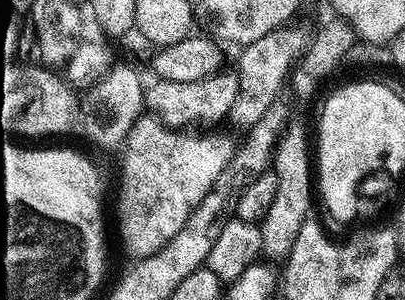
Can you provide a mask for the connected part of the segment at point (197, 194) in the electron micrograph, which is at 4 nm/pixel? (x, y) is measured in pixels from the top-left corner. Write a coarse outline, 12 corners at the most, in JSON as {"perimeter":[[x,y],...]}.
{"perimeter":[[143,113],[124,142],[118,235],[154,255],[236,141]]}

